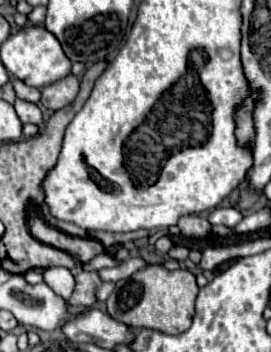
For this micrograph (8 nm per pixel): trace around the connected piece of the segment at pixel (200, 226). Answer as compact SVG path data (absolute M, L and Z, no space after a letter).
M183 216L181 234L187 238L205 238L211 232L211 224L205 216Z

